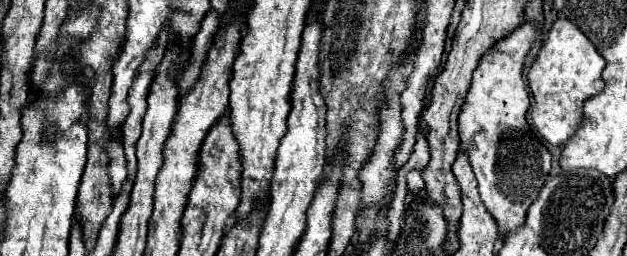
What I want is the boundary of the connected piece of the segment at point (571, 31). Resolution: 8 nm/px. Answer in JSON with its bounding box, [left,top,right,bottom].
[527,19,607,145]

